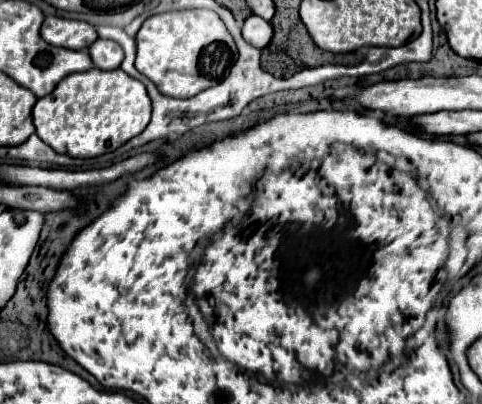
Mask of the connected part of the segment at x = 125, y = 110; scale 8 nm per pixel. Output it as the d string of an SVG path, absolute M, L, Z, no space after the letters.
M91 68L87 72L71 74L65 80L61 80L51 94L39 98L37 104L33 106L35 134L59 154L67 154L75 158L95 158L105 152L117 150L127 140L141 134L149 124L149 120L151 120L151 100L147 96L145 86L139 80L129 78L121 68L109 72Z

